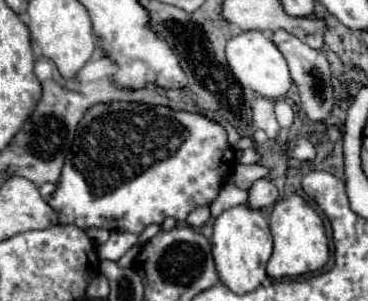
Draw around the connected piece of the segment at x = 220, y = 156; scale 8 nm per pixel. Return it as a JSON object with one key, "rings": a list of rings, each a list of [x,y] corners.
{"rings":[[[99,102],[93,104],[81,118],[79,126],[77,126],[77,134],[75,140],[65,156],[65,164],[61,168],[61,176],[57,182],[55,192],[51,194],[51,198],[47,200],[49,206],[53,208],[53,212],[59,218],[59,224],[63,226],[77,226],[81,230],[89,230],[89,228],[109,228],[109,230],[119,230],[119,232],[135,232],[139,234],[145,226],[151,224],[161,224],[165,218],[175,218],[177,222],[185,222],[187,214],[193,212],[193,208],[197,206],[211,206],[211,202],[217,198],[221,186],[225,184],[225,180],[231,176],[235,166],[235,150],[229,146],[227,142],[227,130],[215,122],[209,120],[203,114],[197,112],[183,112],[183,110],[171,110],[169,106],[151,106],[151,104],[139,104],[139,102]]]}

